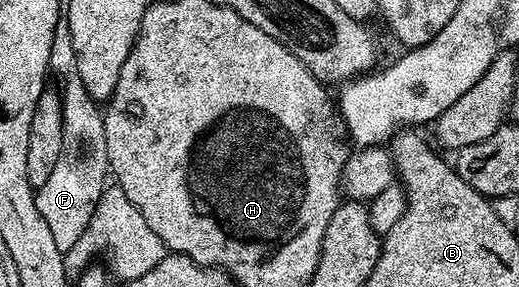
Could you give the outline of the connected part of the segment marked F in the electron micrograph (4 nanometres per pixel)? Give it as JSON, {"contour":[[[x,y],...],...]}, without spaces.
{"contour":[[[61,19],[57,23],[55,28],[55,38],[53,39],[53,47],[51,48],[51,54],[49,55],[49,73],[52,78],[56,77],[59,80],[59,85],[57,84],[58,92],[61,94],[63,99],[63,136],[68,142],[71,141],[80,141],[83,144],[83,162],[78,165],[75,161],[67,161],[68,159],[61,159],[57,163],[57,167],[53,167],[53,175],[49,175],[49,179],[40,187],[39,190],[36,190],[35,194],[35,206],[42,215],[42,218],[45,219],[45,223],[49,226],[49,231],[51,231],[51,236],[56,246],[66,255],[68,251],[73,247],[73,243],[77,243],[77,239],[81,239],[81,235],[85,231],[85,227],[89,223],[89,219],[93,215],[95,210],[95,204],[98,203],[100,195],[103,194],[105,188],[105,182],[103,182],[103,176],[106,178],[109,173],[109,166],[107,164],[107,152],[105,151],[105,127],[103,126],[103,113],[101,112],[100,106],[97,104],[94,99],[89,95],[89,91],[85,91],[85,87],[81,83],[81,75],[77,75],[77,55],[73,51],[73,43],[71,42],[71,36],[69,35],[69,27],[67,26],[66,20]]]}

